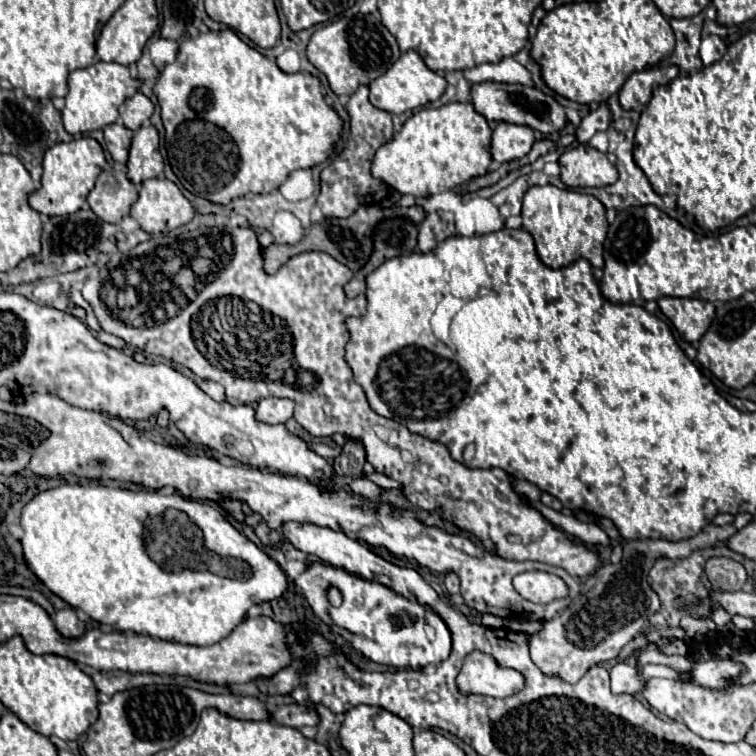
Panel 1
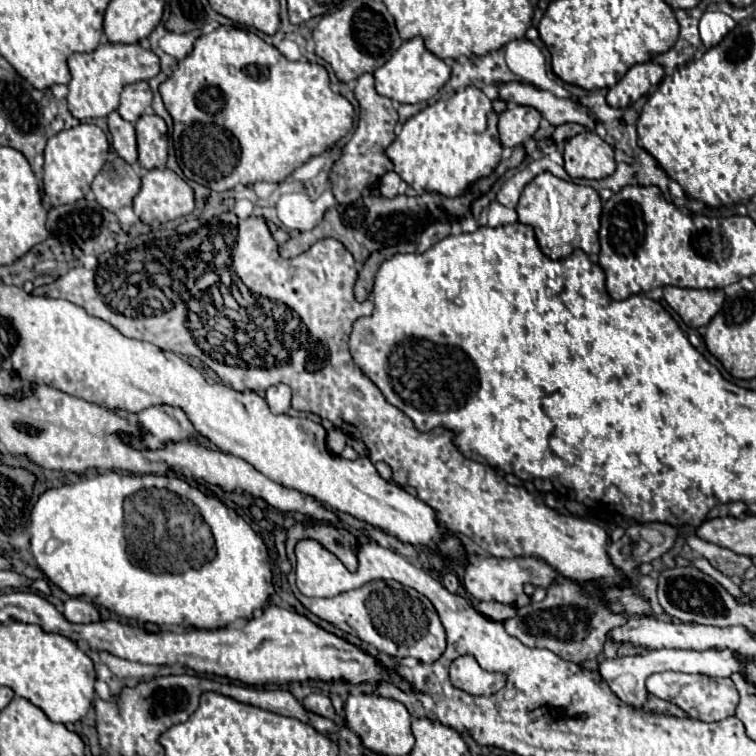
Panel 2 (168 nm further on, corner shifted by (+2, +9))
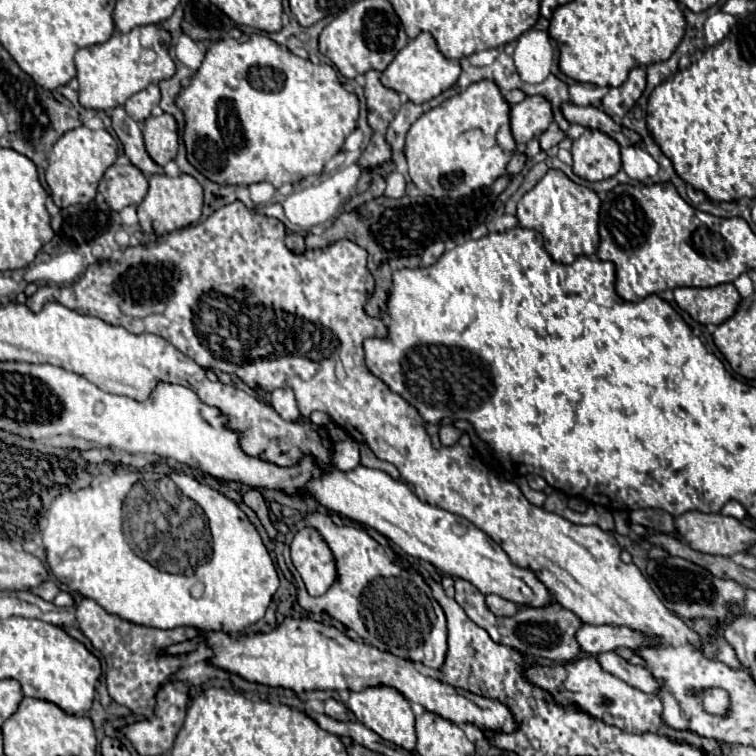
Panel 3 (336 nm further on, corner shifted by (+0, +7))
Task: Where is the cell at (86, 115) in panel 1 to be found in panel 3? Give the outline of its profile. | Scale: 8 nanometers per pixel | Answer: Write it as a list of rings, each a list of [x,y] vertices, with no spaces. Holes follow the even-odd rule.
[[[141,25],[129,33],[115,33],[109,41],[79,49],[75,55],[77,79],[79,79],[79,101],[87,109],[113,111],[123,105],[131,95],[143,91],[151,83],[159,83],[175,75],[175,63],[167,51],[171,33],[155,25]]]

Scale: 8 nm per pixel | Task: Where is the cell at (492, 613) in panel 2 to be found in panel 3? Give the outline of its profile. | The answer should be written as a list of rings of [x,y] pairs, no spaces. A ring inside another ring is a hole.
[[[487,595],[487,605],[495,615],[503,615],[503,617],[511,617],[519,611],[519,607],[515,603],[505,601],[499,595]]]

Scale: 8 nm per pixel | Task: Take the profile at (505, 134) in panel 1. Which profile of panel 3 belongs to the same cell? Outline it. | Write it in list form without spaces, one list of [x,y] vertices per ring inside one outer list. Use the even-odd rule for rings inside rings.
[[[531,95],[511,107],[511,129],[519,145],[539,137],[553,121],[553,107],[545,97]]]

